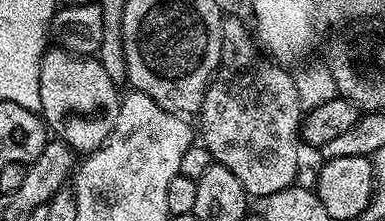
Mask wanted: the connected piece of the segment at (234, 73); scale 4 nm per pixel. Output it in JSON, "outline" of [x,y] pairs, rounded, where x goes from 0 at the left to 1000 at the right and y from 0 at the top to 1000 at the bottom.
{"outline":[[[595,72],[574,86],[574,299],[543,376],[543,407],[522,475],[517,624],[543,679],[551,729],[566,751],[587,751],[631,833],[636,873],[660,900],[691,905],[719,869],[732,869],[774,819],[771,661],[787,548],[787,493],[769,412],[769,362],[738,294],[691,253],[662,186],[649,122],[616,81]]]}

